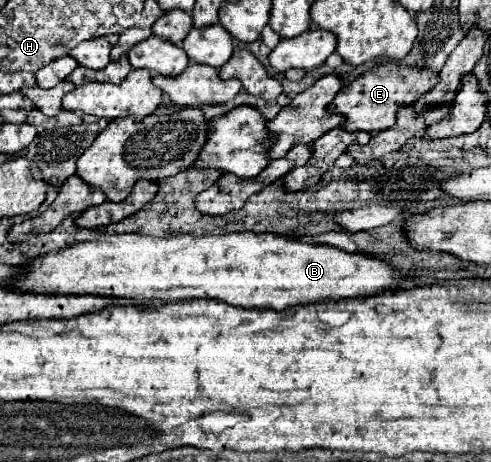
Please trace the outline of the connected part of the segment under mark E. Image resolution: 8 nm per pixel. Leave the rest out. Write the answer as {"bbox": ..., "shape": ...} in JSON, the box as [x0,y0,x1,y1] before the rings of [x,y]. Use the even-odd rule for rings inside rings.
{"bbox":[329,63,439,133],"shape":[[[381,63],[365,71],[361,77],[357,77],[357,93],[339,91],[329,111],[347,117],[343,123],[347,131],[379,133],[383,129],[393,127],[399,107],[415,103],[423,93],[427,93],[437,83],[439,83],[439,71],[433,71],[429,67],[403,67],[395,63]]]}

